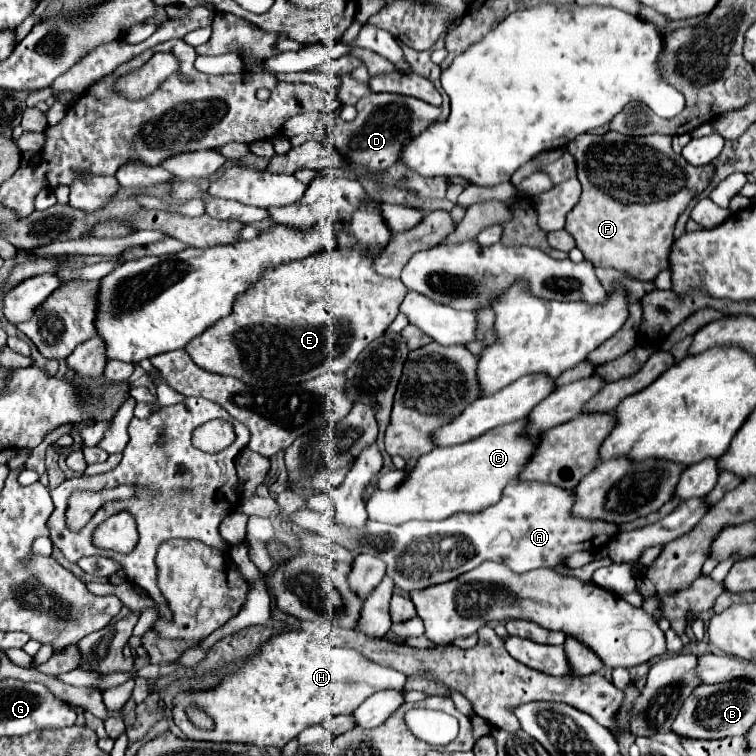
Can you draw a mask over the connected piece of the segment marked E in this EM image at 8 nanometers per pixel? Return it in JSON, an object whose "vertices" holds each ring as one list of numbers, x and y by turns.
{"vertices":[[369,196,369,200,353,212,349,222,349,232,357,240,353,246,329,252,323,250,321,254,267,270,249,294,241,294,241,298,237,298,237,306,229,318,213,324,205,334,199,334,193,342,189,342,189,346,185,346,193,362,215,374,243,378,249,386,285,386,311,380,327,372,345,372,365,346,391,326,399,314,399,304,407,294,407,288,399,278,385,278,373,270,375,258,391,240,391,230,379,208,381,202,381,198]]}

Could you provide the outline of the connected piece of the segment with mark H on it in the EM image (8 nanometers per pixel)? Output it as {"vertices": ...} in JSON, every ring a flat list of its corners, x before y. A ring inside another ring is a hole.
{"vertices":[[287,630,287,632,279,632,273,638,269,638,267,642,263,642,259,646,259,650,251,656,247,656,245,664,241,668,237,668,233,674,227,674,221,684,217,684,211,690,203,690,203,692,185,692,179,693,173,700,173,720,175,724,187,734,187,738,191,740,201,740,201,742,239,742,239,744,249,744,249,746,257,746,257,748,283,748,289,740,297,738,299,732,303,732,305,728,319,724,327,718,339,716,339,714,351,714,353,706,359,706,363,700,367,700,371,694,379,692,379,690,403,690,407,682,407,676,375,664,371,660,367,660,363,654,359,654,357,650,351,648,333,648,327,644,319,644,317,640,309,638,307,632,303,630],[187,704,197,704,203,706,205,712,215,720,215,730,211,732,203,732,197,730,185,710]]}

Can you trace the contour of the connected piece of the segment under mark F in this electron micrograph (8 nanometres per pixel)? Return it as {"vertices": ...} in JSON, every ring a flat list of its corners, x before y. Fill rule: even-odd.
{"vertices":[[613,130,603,136,579,134,567,144,567,150,575,156,577,178,583,190,579,202,567,214,565,230,575,238,585,260,589,260,595,268,603,264,603,268,615,268,643,282,655,280,657,274,669,266,669,252,675,242,673,228,679,214,697,194,705,190,709,174,713,174,713,166,693,166,685,162,681,154,671,150,671,136,663,134,625,136]]}

